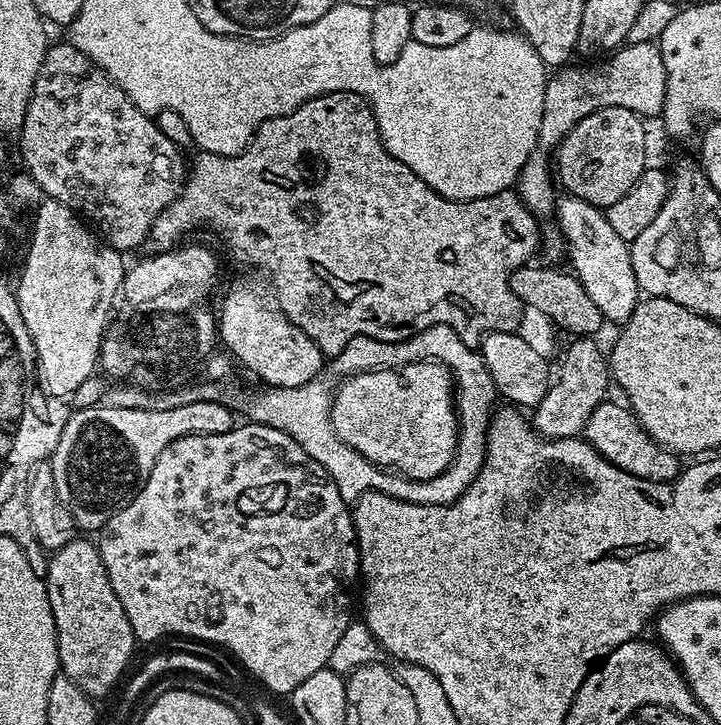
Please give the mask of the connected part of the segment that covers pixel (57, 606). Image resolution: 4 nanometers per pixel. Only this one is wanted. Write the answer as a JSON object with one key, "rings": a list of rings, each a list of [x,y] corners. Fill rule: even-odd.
{"rings":[[[77,538],[66,546],[51,553],[48,558],[48,575],[44,577],[48,588],[50,610],[56,623],[58,638],[58,654],[63,675],[69,676],[82,691],[93,698],[104,696],[120,680],[120,675],[128,668],[132,660],[132,647],[138,644],[132,632],[130,618],[126,618],[126,610],[122,610],[122,602],[118,602],[118,594],[110,586],[110,578],[106,574],[106,566],[102,566],[99,547],[83,538]]]}

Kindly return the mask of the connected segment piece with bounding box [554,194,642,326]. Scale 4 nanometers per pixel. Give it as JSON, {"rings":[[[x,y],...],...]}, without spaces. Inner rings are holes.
{"rings":[[[567,194],[559,197],[554,209],[554,220],[560,223],[564,240],[568,243],[570,265],[580,285],[590,294],[590,299],[602,310],[609,325],[622,326],[634,314],[637,304],[642,299],[638,282],[634,278],[632,250],[629,241],[623,240],[610,226],[608,213],[603,208],[596,208],[577,196]]]}

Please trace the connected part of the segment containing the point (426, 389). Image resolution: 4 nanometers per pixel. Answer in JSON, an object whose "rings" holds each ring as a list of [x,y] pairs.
{"rings":[[[419,360],[413,364],[404,364],[401,368],[380,368],[377,372],[358,372],[354,376],[347,377],[344,384],[335,389],[332,397],[332,425],[342,442],[350,446],[358,454],[362,454],[371,464],[379,464],[382,468],[395,470],[401,476],[407,476],[409,480],[429,480],[446,470],[456,453],[458,439],[458,413],[454,407],[454,381],[448,367],[439,364],[436,360]]]}

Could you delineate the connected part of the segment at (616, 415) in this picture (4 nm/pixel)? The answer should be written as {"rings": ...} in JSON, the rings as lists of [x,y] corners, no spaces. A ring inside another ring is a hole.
{"rings":[[[612,398],[605,399],[603,404],[599,404],[586,422],[582,433],[583,439],[587,440],[590,446],[594,446],[594,450],[598,450],[598,454],[602,454],[611,464],[626,470],[626,474],[634,474],[643,480],[663,484],[675,480],[678,475],[677,453],[662,447],[640,425],[640,420],[632,413],[632,409],[623,403],[620,404],[615,404]]]}

